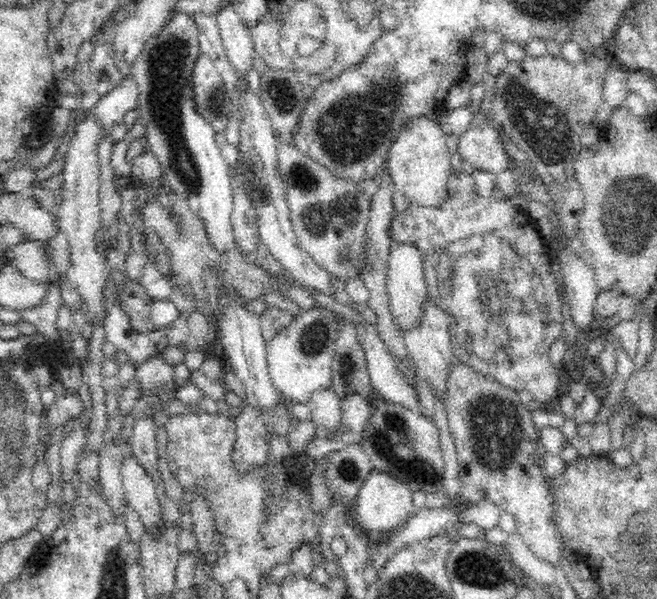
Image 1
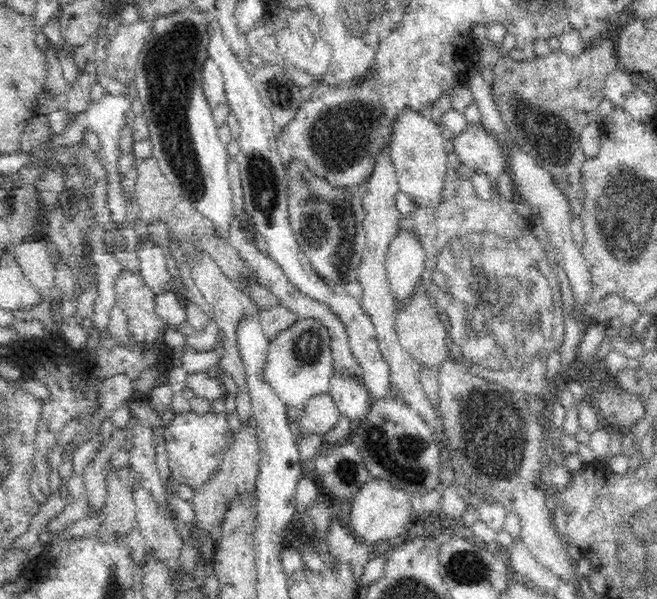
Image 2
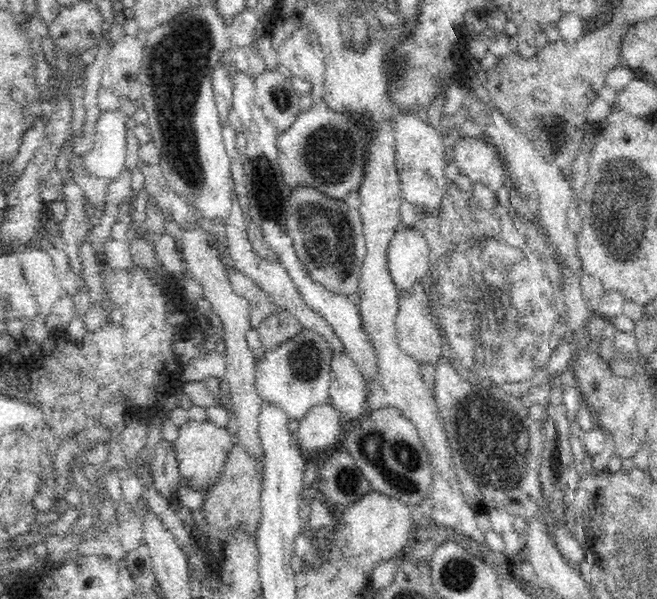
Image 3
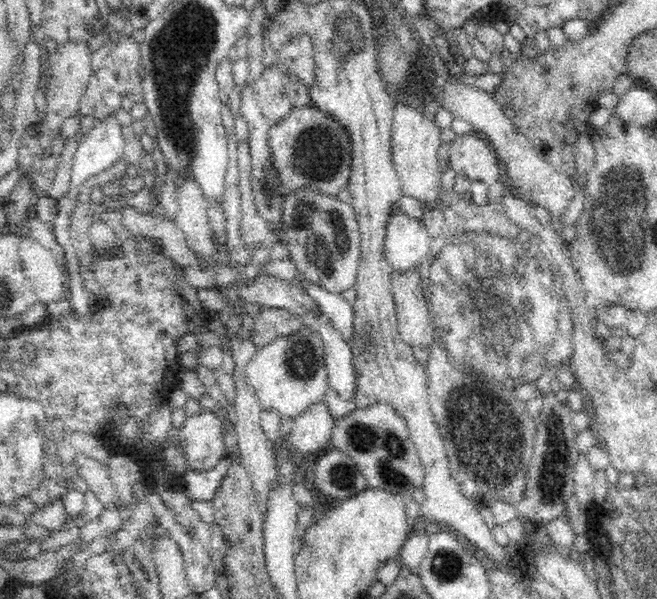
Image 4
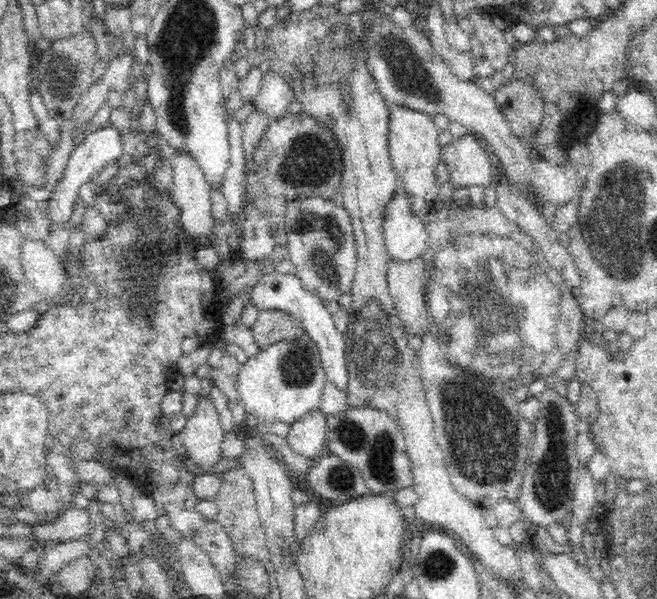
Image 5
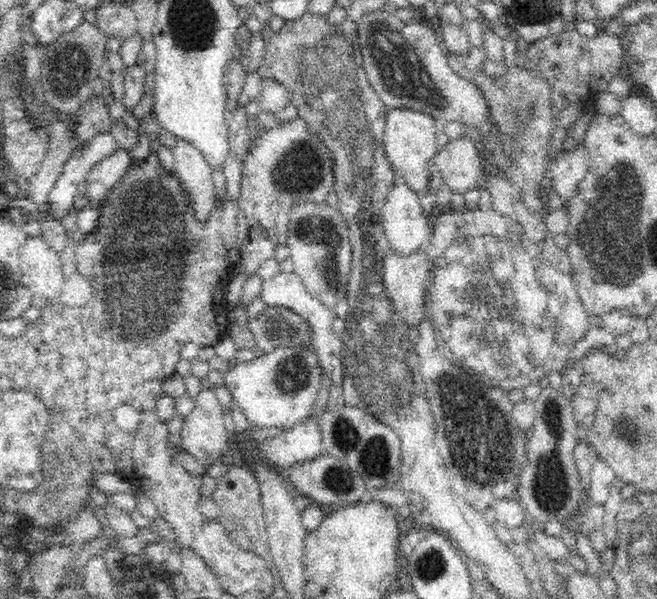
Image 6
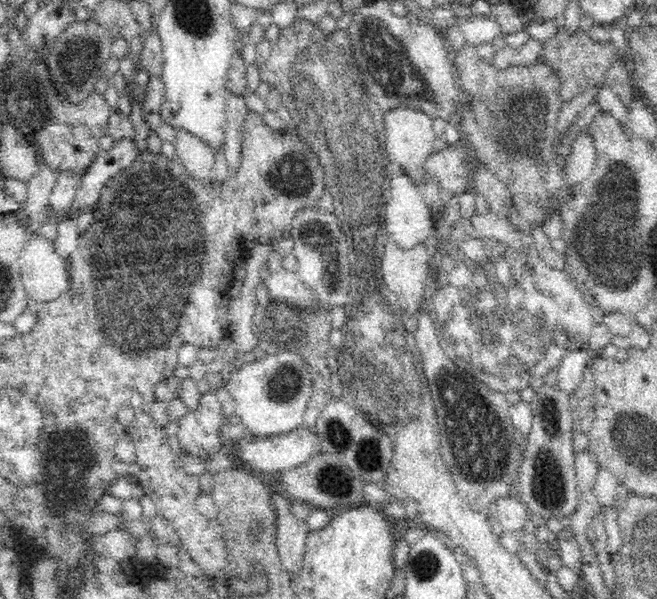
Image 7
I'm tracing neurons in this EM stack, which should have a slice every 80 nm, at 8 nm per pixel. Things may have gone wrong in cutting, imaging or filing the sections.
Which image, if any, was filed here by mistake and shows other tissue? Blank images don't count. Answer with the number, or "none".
none

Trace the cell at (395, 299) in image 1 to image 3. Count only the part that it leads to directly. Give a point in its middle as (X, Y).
(409, 251)

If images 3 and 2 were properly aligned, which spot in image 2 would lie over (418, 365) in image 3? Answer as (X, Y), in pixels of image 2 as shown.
(416, 358)

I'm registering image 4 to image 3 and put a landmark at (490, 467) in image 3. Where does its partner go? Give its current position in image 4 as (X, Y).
(488, 460)

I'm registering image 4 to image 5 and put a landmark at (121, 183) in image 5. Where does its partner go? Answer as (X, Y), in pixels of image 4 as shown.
(121, 183)

